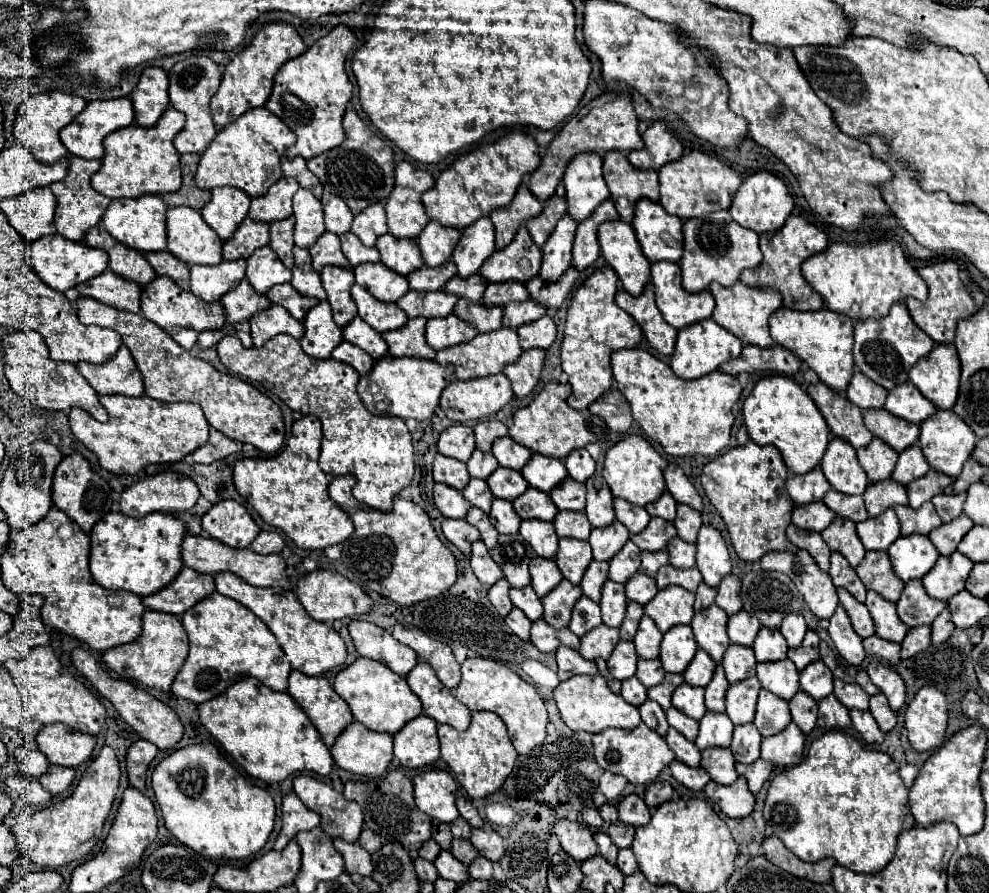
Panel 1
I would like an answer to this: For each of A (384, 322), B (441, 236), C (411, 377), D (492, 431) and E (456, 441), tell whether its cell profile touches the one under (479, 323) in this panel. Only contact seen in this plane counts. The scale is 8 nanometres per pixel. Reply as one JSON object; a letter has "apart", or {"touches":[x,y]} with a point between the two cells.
{"A":"apart","B":"apart","C":"apart","D":"apart","E":"apart"}

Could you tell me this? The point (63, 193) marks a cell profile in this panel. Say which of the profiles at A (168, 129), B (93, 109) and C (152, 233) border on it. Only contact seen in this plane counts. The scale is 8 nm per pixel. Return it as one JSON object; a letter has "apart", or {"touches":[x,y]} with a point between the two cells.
{"A":{"touches":[96,189]},"B":{"touches":[84,157]},"C":{"touches":[104,211]}}

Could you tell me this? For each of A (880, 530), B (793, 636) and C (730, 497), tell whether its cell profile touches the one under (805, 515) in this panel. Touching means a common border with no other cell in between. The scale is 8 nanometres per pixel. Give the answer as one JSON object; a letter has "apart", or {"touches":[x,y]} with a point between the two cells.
{"A":"apart","B":"apart","C":{"touches":[791,513]}}

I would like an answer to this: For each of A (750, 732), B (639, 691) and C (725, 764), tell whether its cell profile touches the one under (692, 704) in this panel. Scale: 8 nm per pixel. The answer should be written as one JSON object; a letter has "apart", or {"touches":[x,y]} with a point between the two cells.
{"A":"apart","B":"apart","C":"apart"}

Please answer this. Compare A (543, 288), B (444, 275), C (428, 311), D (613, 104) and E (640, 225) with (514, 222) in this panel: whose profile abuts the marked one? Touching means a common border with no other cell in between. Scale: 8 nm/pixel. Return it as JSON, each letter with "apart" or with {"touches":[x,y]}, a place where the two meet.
{"A":"apart","B":"apart","C":"apart","D":{"touches":[533,193]},"E":"apart"}

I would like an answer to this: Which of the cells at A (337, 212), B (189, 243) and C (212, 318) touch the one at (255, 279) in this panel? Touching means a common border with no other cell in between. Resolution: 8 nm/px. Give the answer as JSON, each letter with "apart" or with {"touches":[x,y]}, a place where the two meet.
{"A":"apart","B":"apart","C":"apart"}

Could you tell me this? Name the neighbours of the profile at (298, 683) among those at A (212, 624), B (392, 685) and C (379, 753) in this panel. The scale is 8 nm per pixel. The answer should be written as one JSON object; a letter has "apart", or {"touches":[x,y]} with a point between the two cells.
{"A":{"touches":[288,680]},"B":{"touches":[343,699]},"C":{"touches":[339,734]}}

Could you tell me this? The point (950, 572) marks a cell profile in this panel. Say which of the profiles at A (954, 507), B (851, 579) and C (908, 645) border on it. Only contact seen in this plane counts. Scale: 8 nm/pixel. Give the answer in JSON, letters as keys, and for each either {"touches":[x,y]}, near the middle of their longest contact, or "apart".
{"A":"apart","B":"apart","C":"apart"}

